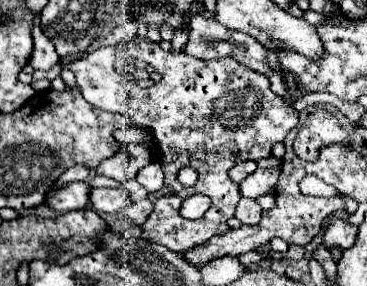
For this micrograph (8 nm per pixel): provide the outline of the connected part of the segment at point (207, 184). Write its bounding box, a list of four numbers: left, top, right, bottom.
[63,36,299,254]

